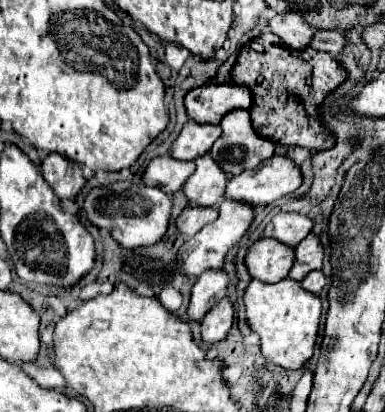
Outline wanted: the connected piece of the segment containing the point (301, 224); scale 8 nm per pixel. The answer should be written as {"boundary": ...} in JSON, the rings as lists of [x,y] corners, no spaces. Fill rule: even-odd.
{"boundary":[[[279,213],[265,227],[265,237],[273,237],[289,247],[301,243],[313,229],[313,221],[305,213]]]}

